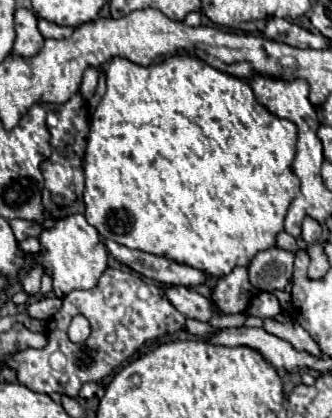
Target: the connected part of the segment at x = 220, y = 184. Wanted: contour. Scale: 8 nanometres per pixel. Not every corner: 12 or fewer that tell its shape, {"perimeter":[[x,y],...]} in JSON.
{"perimeter":[[188,53],[114,57],[102,239],[224,277],[284,229],[298,129]]}

